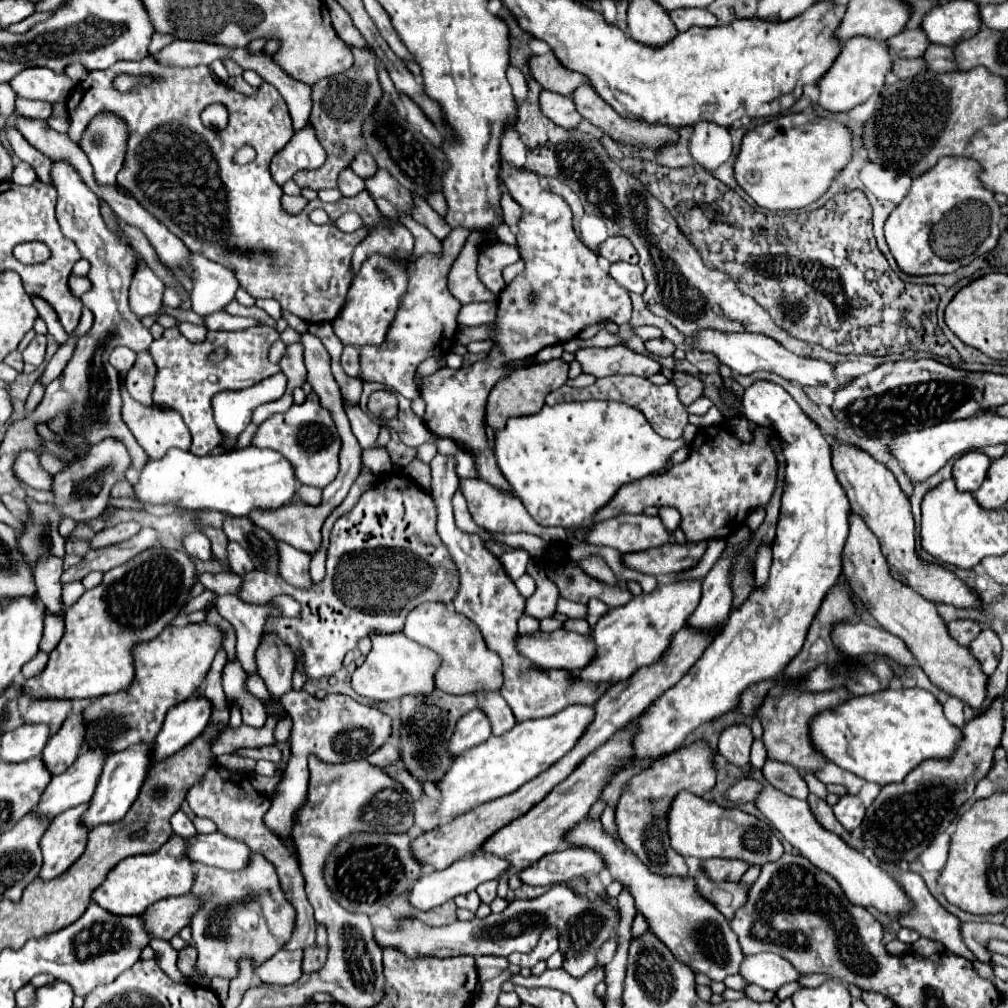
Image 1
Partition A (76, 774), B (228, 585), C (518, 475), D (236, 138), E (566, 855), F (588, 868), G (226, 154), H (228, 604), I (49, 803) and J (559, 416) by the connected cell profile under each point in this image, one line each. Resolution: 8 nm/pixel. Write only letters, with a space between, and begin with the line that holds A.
A I
B
C J
D G
E F
H

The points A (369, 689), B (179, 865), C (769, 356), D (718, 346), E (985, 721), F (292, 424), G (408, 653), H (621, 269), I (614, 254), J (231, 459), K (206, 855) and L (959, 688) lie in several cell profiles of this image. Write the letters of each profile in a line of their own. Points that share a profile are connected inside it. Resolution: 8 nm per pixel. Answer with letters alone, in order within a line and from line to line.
A G
B
C D
E
F
H
I
J
K
L

